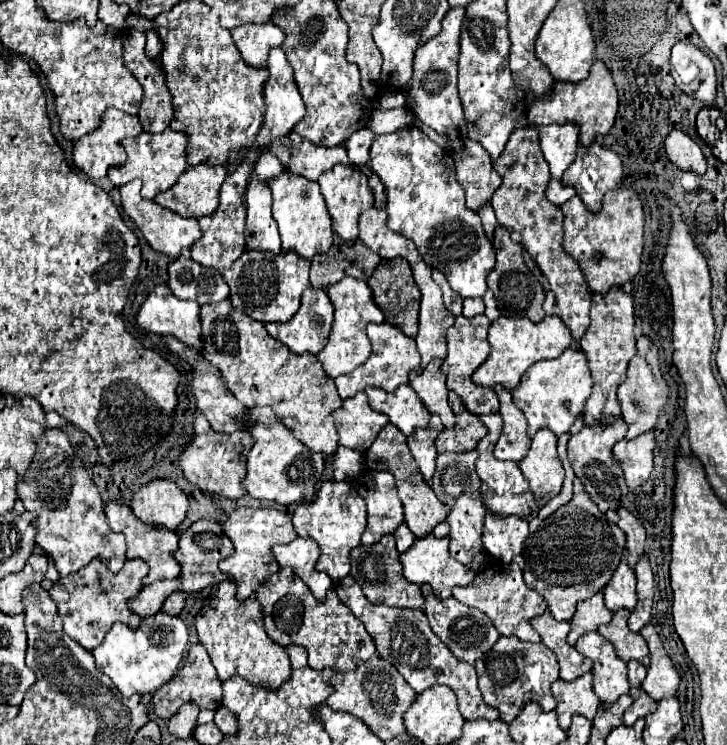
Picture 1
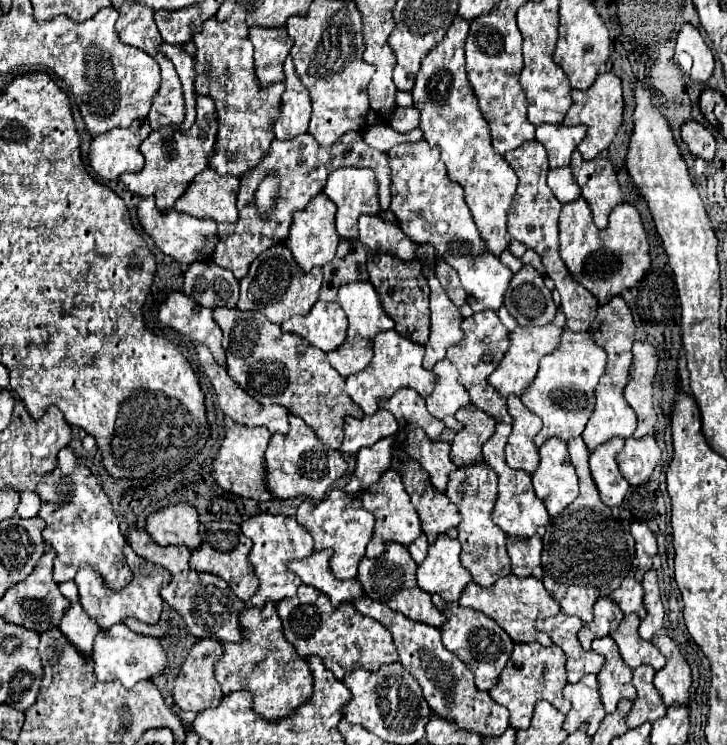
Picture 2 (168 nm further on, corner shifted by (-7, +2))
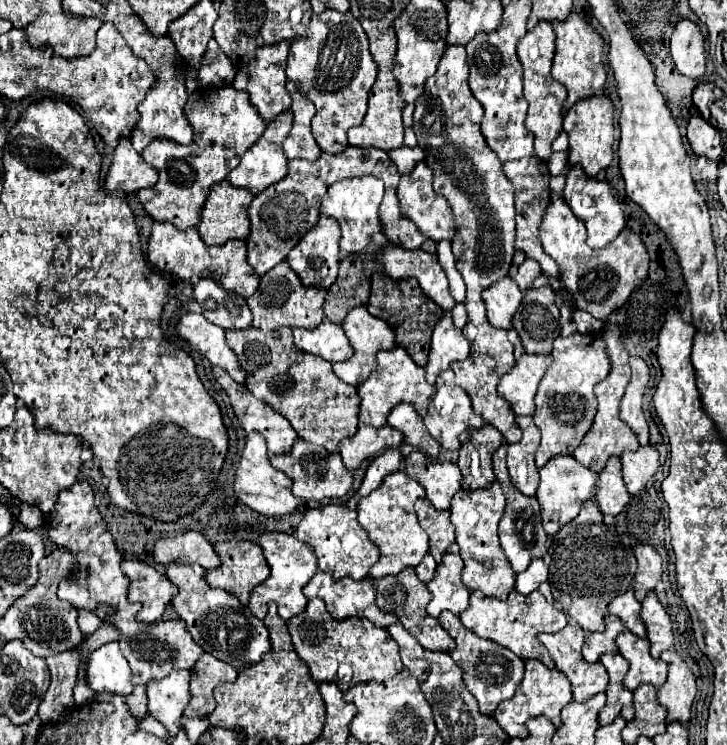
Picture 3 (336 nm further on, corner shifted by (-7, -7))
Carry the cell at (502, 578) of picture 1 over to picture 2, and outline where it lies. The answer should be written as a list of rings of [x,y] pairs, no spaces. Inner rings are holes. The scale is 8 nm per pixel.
[[[515,574],[501,576],[489,588],[483,588],[483,586],[477,586],[475,582],[469,582],[467,588],[463,590],[461,598],[459,598],[459,604],[485,612],[489,618],[493,618],[511,636],[513,642],[539,642],[541,646],[551,646],[553,642],[547,634],[535,630],[535,620],[555,616],[561,610],[559,604],[553,600],[553,596],[545,590],[541,580],[537,580],[533,576],[517,578]]]

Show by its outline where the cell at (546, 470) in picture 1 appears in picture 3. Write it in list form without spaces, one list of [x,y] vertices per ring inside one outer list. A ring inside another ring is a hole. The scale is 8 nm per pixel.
[[[553,457],[541,473],[541,483],[537,489],[537,501],[541,505],[541,519],[543,519],[543,529],[547,535],[555,535],[565,523],[575,519],[583,507],[585,501],[593,499],[597,493],[597,473],[589,471],[581,463],[577,463],[573,457]]]

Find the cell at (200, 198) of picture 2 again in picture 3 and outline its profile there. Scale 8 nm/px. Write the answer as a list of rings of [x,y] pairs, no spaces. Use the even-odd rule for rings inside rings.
[[[229,181],[213,185],[201,213],[201,223],[197,225],[201,239],[207,245],[221,245],[231,239],[247,239],[247,209],[251,201],[253,195],[249,191],[233,187]]]

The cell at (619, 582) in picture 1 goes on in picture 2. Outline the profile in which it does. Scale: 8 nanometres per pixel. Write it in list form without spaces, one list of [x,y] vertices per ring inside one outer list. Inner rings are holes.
[[[629,574],[621,586],[617,590],[613,590],[613,594],[609,594],[617,604],[619,608],[625,612],[625,614],[631,614],[631,612],[637,612],[641,618],[645,616],[645,606],[643,606],[643,588],[641,588],[641,582]]]

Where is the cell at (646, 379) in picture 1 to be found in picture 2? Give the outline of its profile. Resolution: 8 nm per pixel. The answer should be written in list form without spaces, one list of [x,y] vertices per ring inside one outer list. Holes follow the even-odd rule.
[[[635,342],[629,384],[625,386],[625,400],[635,410],[639,420],[633,438],[651,434],[657,422],[657,414],[653,408],[653,384],[657,368],[659,368],[657,350],[649,342]]]

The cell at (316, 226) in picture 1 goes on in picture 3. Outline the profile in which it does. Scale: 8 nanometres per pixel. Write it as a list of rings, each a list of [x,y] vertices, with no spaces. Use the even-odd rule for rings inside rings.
[[[319,217],[319,223],[301,237],[301,241],[289,251],[287,263],[289,267],[299,275],[301,283],[305,287],[317,287],[317,289],[329,289],[335,279],[337,279],[337,269],[339,269],[339,223],[333,217]]]

